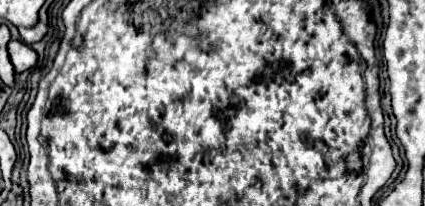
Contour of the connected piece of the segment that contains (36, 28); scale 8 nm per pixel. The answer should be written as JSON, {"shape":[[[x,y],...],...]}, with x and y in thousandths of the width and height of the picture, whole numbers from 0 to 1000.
{"shape":[[[96,92],[96,102],[87,102],[78,131],[45,131],[45,170],[49,170],[49,189],[59,199],[59,209],[87,209],[87,199],[96,199],[101,180],[106,180],[106,160],[111,160],[111,112]]]}

